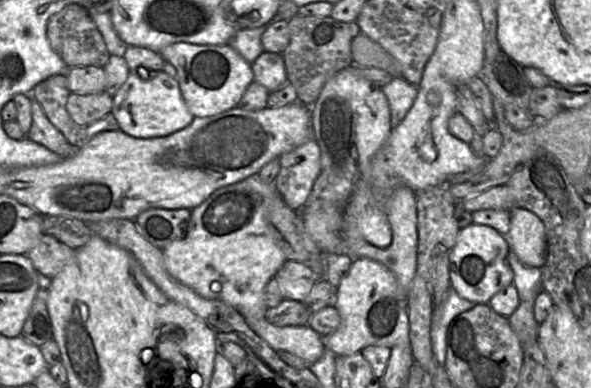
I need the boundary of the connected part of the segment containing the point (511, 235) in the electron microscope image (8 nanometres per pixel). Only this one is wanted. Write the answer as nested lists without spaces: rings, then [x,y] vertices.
[[[514,208],[511,211],[510,230],[504,236],[522,263],[531,267],[543,267],[547,257],[546,233],[542,221],[533,212],[524,208]]]

